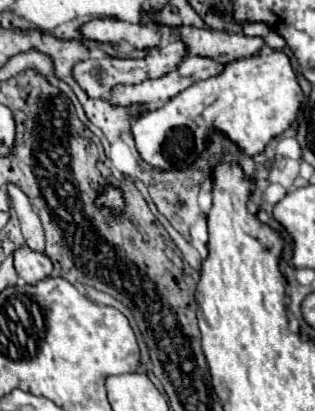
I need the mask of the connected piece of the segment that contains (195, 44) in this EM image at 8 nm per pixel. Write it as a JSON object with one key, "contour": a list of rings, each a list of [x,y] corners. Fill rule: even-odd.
{"contour":[[[193,26],[175,28],[183,34],[183,42],[191,46],[191,54],[215,58],[217,62],[229,64],[241,58],[259,56],[265,50],[265,40],[261,36],[245,36],[241,32],[237,34],[225,34],[217,30],[199,30]]]}

